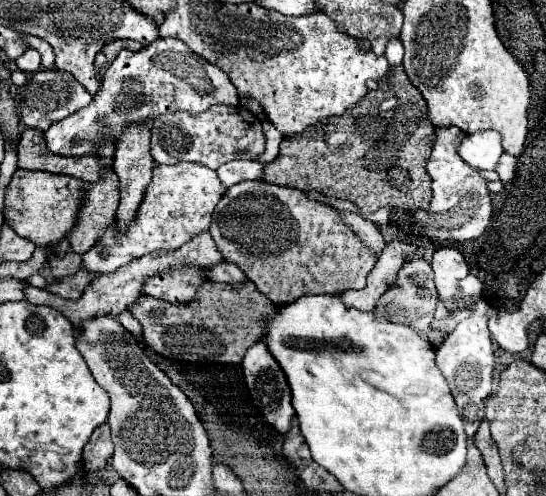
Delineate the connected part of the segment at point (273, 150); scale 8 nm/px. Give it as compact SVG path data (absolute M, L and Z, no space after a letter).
M263 121L263 133L265 133L265 141L267 141L267 147L265 147L265 153L259 157L261 163L269 163L277 157L279 153L279 145L283 141L283 135L275 129L275 125L271 121Z

